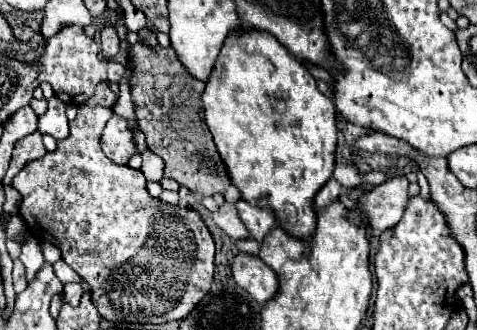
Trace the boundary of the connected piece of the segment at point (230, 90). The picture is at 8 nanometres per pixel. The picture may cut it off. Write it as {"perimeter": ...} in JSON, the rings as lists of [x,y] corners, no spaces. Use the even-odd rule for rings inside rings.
{"perimeter":[[[242,27],[226,37],[212,75],[206,81],[202,103],[206,125],[242,199],[252,205],[272,207],[278,223],[286,231],[296,237],[310,237],[316,227],[312,199],[332,177],[336,151],[336,107],[330,97],[318,91],[310,71],[274,35]]]}

